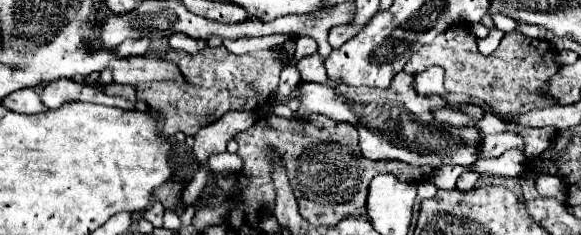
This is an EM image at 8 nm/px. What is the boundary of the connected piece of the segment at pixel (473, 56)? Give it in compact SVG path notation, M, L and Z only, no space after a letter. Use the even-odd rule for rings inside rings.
M453 25L433 43L423 45L411 55L405 65L405 73L417 75L431 65L445 69L445 89L449 93L465 93L487 103L503 121L513 115L525 115L531 109L545 109L557 105L557 101L543 93L553 73L557 73L555 53L547 41L527 37L523 33L507 33L499 47L491 55L481 55L477 49L477 37L467 25Z

